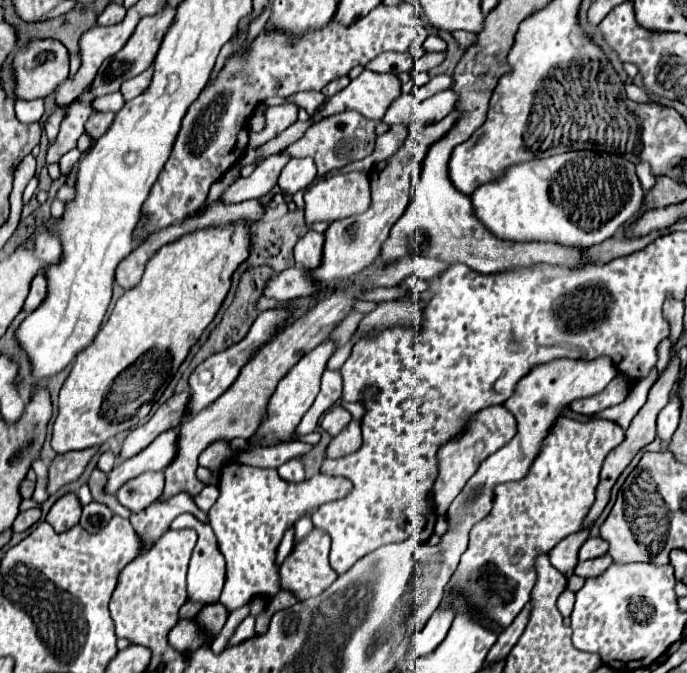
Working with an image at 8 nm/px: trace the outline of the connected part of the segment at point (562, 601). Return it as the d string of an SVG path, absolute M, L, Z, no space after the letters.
M566 589L557 600L557 608L563 617L569 617L574 607L575 593Z

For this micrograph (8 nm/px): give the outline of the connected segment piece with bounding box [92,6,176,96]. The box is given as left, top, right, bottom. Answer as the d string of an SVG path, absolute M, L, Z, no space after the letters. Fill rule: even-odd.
M166 6L162 8L162 12L154 14L154 16L146 16L138 22L138 28L134 30L134 34L130 36L130 40L124 44L124 48L120 52L116 52L110 60L106 60L106 64L102 64L102 68L98 70L96 74L96 80L92 84L92 94L94 96L104 96L104 94L112 94L112 92L118 92L120 90L120 84L128 78L134 78L138 76L140 72L144 72L152 62L154 62L154 56L168 32L168 28L172 26L174 22L174 16L176 16L176 10Z

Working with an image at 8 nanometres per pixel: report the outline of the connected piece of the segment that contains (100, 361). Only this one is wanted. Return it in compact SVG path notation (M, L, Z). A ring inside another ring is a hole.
M232 222L188 232L162 246L148 260L142 280L118 298L94 342L74 360L72 372L60 390L58 418L52 434L56 454L104 444L108 438L134 428L138 420L149 414L154 401L146 404L146 400L156 400L178 372L190 348L200 340L202 332L220 310L230 290L232 274L248 254L250 222ZM108 386L110 392L106 392ZM104 396L106 416L122 422L110 422L102 416ZM134 412L138 412L136 416Z

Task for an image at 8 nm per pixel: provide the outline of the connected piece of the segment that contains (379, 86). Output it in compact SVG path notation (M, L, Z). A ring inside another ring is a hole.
M362 70L362 74L354 78L342 92L328 98L326 106L318 114L314 114L314 120L320 122L326 116L334 116L346 110L356 110L368 120L382 120L388 106L400 94L402 82L398 80L398 76Z

